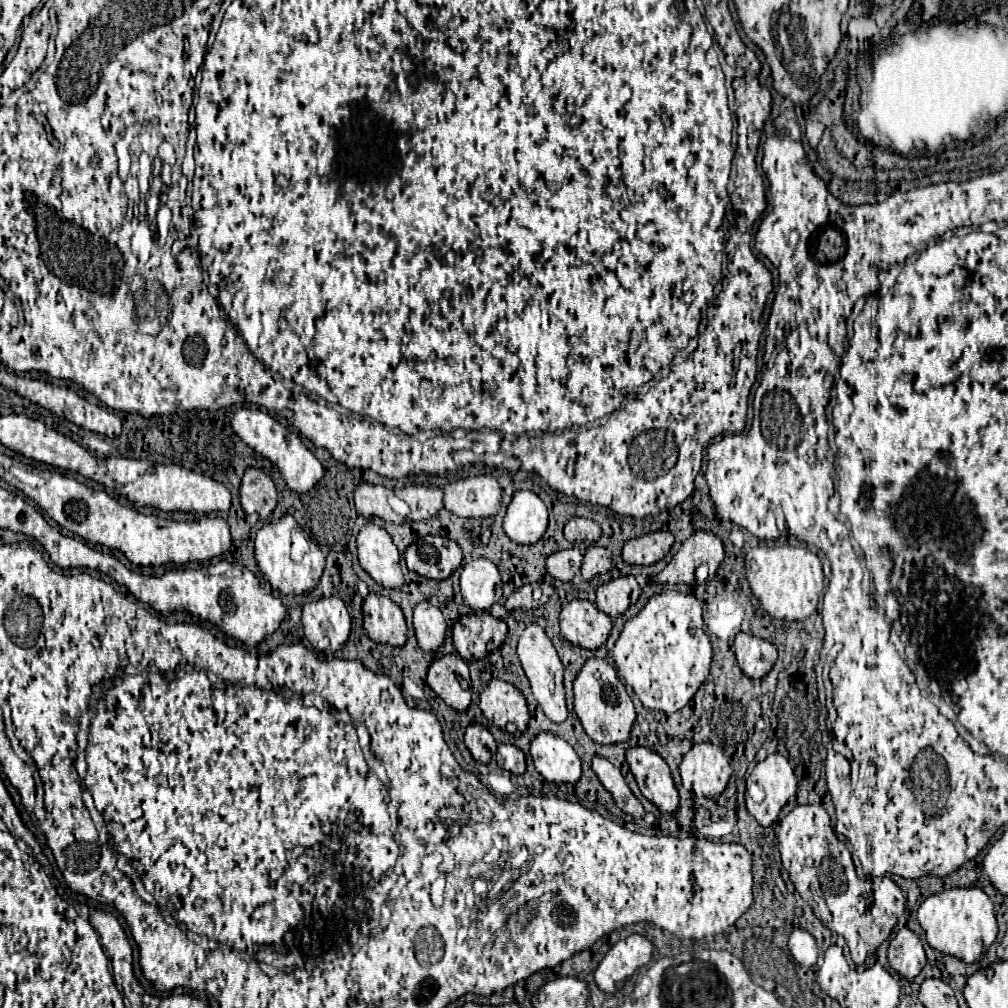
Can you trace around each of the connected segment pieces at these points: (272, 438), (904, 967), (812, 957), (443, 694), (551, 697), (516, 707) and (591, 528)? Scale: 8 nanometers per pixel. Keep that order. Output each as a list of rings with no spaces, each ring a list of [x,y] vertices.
[[[241,408],[235,412],[233,420],[231,420],[231,426],[235,430],[235,434],[245,442],[249,444],[257,454],[265,456],[267,460],[271,460],[283,480],[287,482],[287,486],[297,492],[297,490],[305,490],[309,492],[325,474],[325,468],[321,466],[321,462],[303,446],[303,442],[299,440],[299,436],[295,436],[293,432],[289,432],[285,426],[281,426],[275,418],[271,418],[267,412],[261,412],[261,410],[251,410],[251,408]]]
[[[899,928],[889,942],[889,964],[895,972],[913,980],[927,964],[923,944],[909,928]]]
[[[797,928],[791,932],[789,952],[805,968],[811,968],[817,962],[817,944],[815,944],[815,938],[807,930]]]
[[[449,654],[449,656],[433,660],[433,664],[429,666],[427,684],[453,710],[463,712],[471,704],[471,690],[461,688],[459,678],[465,678],[465,680],[469,678],[467,662],[457,654]]]
[[[531,624],[523,630],[521,638],[519,638],[519,646],[517,646],[517,654],[521,660],[521,666],[531,682],[531,690],[533,696],[537,698],[543,714],[551,720],[551,722],[565,722],[569,716],[567,704],[565,704],[565,688],[563,688],[563,662],[557,656],[555,646],[551,644],[551,640],[547,638],[545,630],[539,624]]]
[[[491,680],[481,692],[479,708],[483,716],[503,732],[507,730],[507,724],[515,724],[519,734],[527,730],[529,724],[527,702],[523,694],[509,682]]]
[[[577,516],[565,524],[563,532],[569,542],[597,542],[601,536],[601,528],[597,522]]]

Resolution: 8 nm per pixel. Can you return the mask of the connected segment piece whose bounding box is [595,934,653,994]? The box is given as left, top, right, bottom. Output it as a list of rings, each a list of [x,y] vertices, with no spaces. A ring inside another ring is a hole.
[[[631,934],[629,938],[617,942],[601,960],[595,970],[595,982],[603,992],[617,992],[627,978],[641,966],[645,966],[653,956],[653,944],[641,936]]]

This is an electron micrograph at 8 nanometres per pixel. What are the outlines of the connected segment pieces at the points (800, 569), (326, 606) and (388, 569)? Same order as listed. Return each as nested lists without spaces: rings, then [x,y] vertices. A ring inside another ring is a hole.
[[[757,546],[749,552],[747,582],[763,610],[777,620],[805,620],[817,610],[823,568],[817,554],[801,546]]]
[[[339,596],[323,598],[303,606],[305,638],[317,646],[321,638],[331,640],[331,650],[341,650],[351,632],[351,616]]]
[[[371,522],[363,526],[357,536],[357,552],[361,568],[373,578],[373,582],[381,584],[383,588],[403,586],[405,580],[399,566],[397,546],[383,528]]]

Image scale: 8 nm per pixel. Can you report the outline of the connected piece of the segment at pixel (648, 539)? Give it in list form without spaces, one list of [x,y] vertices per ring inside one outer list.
[[[651,532],[641,538],[633,538],[623,548],[623,560],[627,564],[639,564],[639,566],[651,566],[665,558],[665,554],[673,546],[673,534],[671,532]]]

